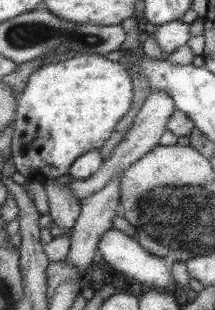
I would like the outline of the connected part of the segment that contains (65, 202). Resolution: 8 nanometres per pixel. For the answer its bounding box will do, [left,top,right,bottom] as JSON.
[44,182,80,233]

